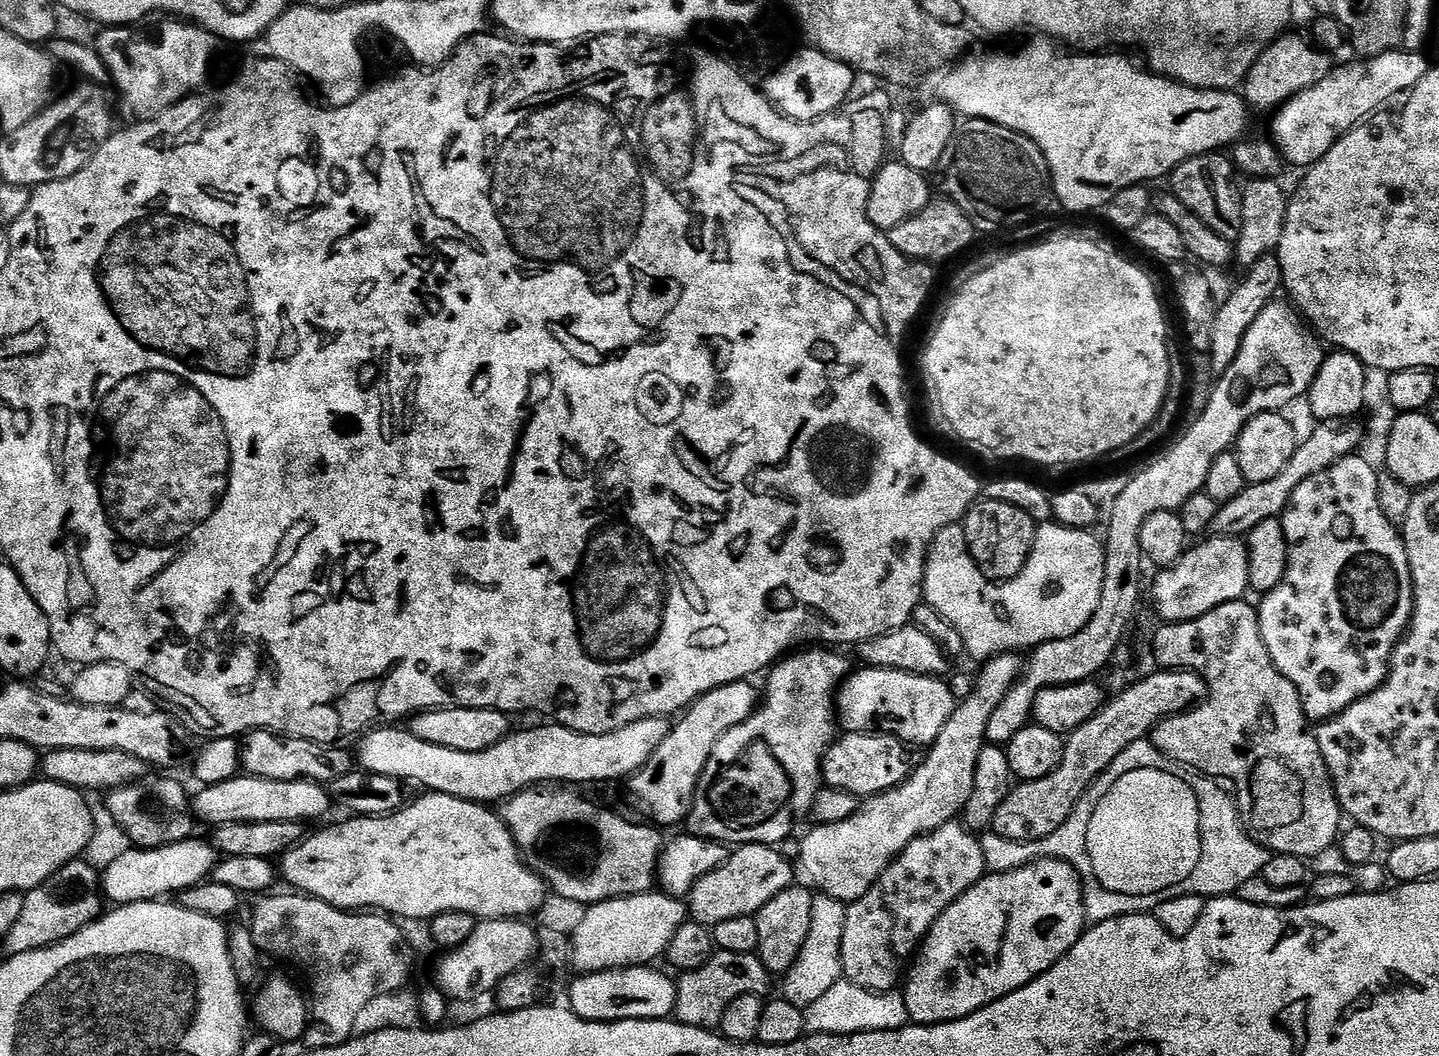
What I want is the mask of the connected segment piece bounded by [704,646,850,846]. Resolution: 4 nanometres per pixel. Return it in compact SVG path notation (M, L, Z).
M816 646L813 652L800 652L781 659L767 673L768 685L762 688L762 701L757 709L746 720L730 731L726 731L715 743L710 754L710 762L704 772L714 772L720 766L720 760L732 758L742 744L752 742L754 746L764 746L768 752L780 758L792 778L798 782L796 796L788 802L782 814L766 820L762 828L752 832L744 832L734 838L734 846L742 844L783 845L783 840L792 832L796 819L807 813L812 807L812 799L819 794L822 787L820 767L824 765L824 756L833 740L838 736L838 720L834 715L834 697L842 683L849 675L848 660L839 656L839 651L829 650L824 646Z

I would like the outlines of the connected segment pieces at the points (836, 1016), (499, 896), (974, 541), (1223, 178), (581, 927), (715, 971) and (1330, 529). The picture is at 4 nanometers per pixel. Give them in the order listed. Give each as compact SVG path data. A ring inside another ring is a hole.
M841 979L818 1002L803 1009L804 1027L822 1036L857 1036L859 1032L893 1032L909 1023L903 991L867 992Z
M441 792L424 794L417 804L409 803L400 809L399 812L392 812L389 816L358 816L355 818L344 818L341 824L336 824L333 828L324 828L321 832L305 835L304 839L294 848L288 849L283 853L282 859L278 864L278 872L288 884L293 884L297 893L311 896L315 899L326 902L335 908L345 910L375 910L380 914L387 914L392 918L404 920L424 920L431 921L432 917L443 912L465 912L481 920L507 920L509 918L532 918L536 911L544 904L544 892L546 885L535 872L525 866L524 861L520 859L515 845L512 843L508 828L497 816L491 807L476 804L472 800L463 800L447 796Z
M983 499L969 508L962 521L968 552L988 580L1012 580L1022 570L1032 552L1036 522L1024 510L1001 500Z
M1219 151L1207 152L1186 158L1186 162L1174 169L1170 177L1170 192L1182 202L1182 206L1186 206L1186 210L1190 210L1190 214L1202 218L1214 234L1234 242L1242 230L1242 188L1239 183L1236 185L1236 180L1238 173L1227 155Z
M649 890L641 896L623 896L617 900L607 900L601 904L591 905L588 912L570 932L570 964L580 974L589 972L609 972L615 968L638 968L651 965L665 955L670 946L670 938L678 934L680 927L686 923L686 904L683 899L665 896L659 890Z
M717 951L702 966L702 970L685 972L676 980L675 1019L686 1026L695 1028L719 1029L722 1014L726 1014L726 1006L734 1002L734 998L743 996L767 997L770 973L756 954L730 954Z
M1360 454L1343 456L1337 464L1331 464L1326 470L1306 478L1306 482L1302 482L1302 486L1294 490L1290 502L1284 508L1282 523L1288 543L1288 565L1278 586L1263 593L1261 600L1264 601L1258 604L1260 633L1262 642L1272 659L1272 665L1298 690L1304 714L1312 722L1323 722L1329 720L1331 716L1336 716L1362 697L1369 696L1388 677L1392 651L1407 631L1409 621L1412 620L1412 575L1408 569L1408 555L1404 550L1404 542L1397 525L1389 522L1378 506L1379 481L1378 472L1375 472Z

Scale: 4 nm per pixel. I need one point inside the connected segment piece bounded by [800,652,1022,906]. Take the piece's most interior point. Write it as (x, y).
(842, 860)

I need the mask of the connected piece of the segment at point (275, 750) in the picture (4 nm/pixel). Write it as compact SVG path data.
M257 730L247 733L239 741L240 767L249 776L290 782L315 780L317 784L331 785L332 781L354 771L354 756L344 746L329 747L313 740L300 740L297 736L281 736L275 732Z

